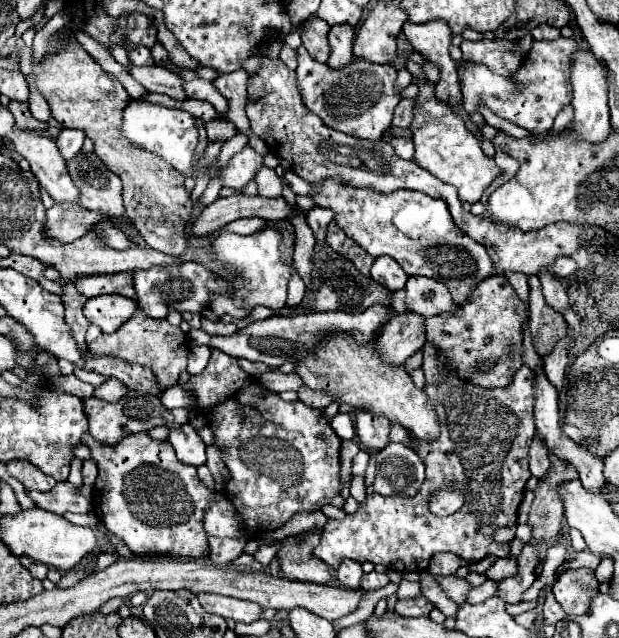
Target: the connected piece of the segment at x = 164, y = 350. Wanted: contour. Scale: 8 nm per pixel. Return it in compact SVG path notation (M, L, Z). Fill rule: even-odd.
M136 311L130 323L124 323L118 331L106 335L102 333L96 341L88 345L92 357L118 357L126 363L138 363L142 367L152 369L156 385L164 391L176 385L178 375L186 371L186 357L188 357L190 341L180 327L170 325L166 319L152 319L142 311Z

